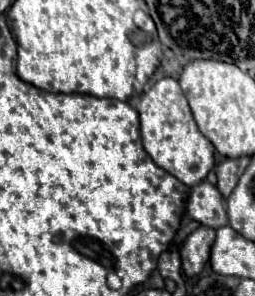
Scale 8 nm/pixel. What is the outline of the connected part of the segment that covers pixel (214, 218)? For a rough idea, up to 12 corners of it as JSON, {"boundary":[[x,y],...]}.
{"boundary":[[203,180],[191,188],[187,210],[203,226],[227,224],[223,196]]}

